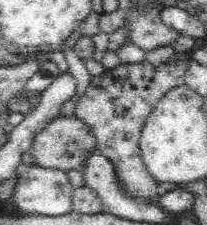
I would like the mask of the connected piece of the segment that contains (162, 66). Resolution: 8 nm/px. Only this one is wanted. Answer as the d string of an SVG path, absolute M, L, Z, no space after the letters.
M175 52L168 61L153 65L146 59L139 63L119 61L113 68L91 76L82 96L75 101L74 116L82 119L96 137L97 151L114 163L118 180L131 198L155 200L160 194L156 179L148 172L142 160L140 135L147 116L156 103L173 87L185 84L185 76L190 64L190 52Z

